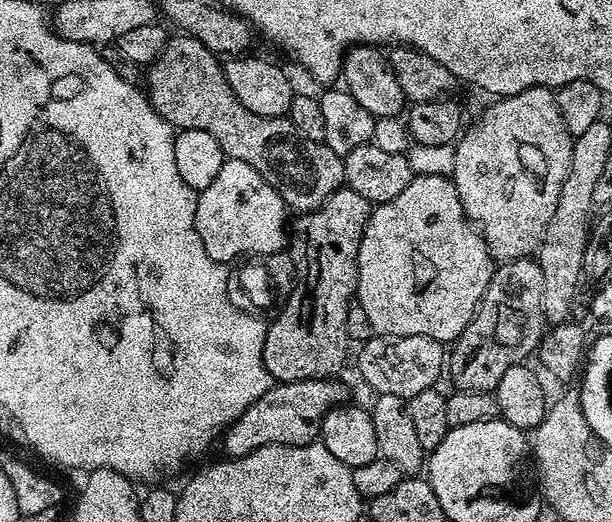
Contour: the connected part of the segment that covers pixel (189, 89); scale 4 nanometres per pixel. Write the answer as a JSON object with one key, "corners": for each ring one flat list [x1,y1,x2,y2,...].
{"corners":[[175,34,170,37,165,50,150,64,145,72,145,95,151,101,153,110,165,118,176,130,205,130,217,138,224,157,237,162,249,162,273,190,282,198,284,204,292,213,302,214,319,208,329,197,344,187,343,157,329,150,322,140,310,140,301,134,291,124,286,116,258,116,253,110,245,110,241,102,237,102,237,94,229,90,229,82,225,82,223,65,220,57,211,52,197,38]]}

